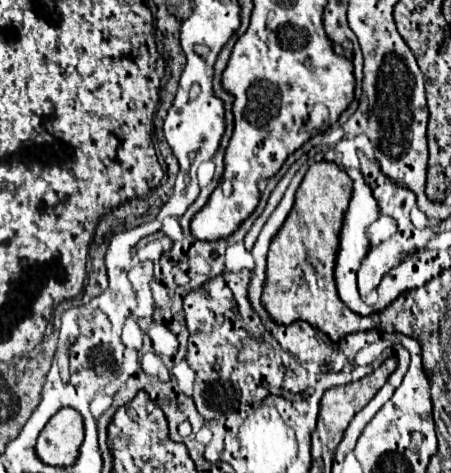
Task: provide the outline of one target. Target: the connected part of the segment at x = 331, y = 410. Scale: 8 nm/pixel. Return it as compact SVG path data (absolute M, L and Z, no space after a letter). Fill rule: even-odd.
M390 356L376 372L364 376L362 380L350 382L350 384L346 384L346 386L334 386L334 388L330 388L330 390L324 392L322 402L320 402L320 414L318 414L318 428L316 428L316 430L318 430L318 434L320 434L320 442L324 442L324 446L328 446L328 452L334 452L334 446L342 440L344 430L348 428L352 416L354 416L360 408L364 408L364 404L368 404L368 400L372 400L372 396L382 388L384 380L388 380L388 376L396 370L396 364L398 364L396 358ZM378 372L384 374L384 376L378 376Z

